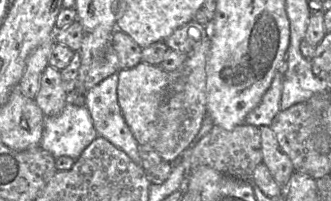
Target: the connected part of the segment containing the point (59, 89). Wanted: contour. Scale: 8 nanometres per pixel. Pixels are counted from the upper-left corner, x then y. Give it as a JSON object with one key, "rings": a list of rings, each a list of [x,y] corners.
{"rings":[[[50,64],[40,78],[39,90],[34,98],[45,117],[59,114],[68,102],[68,94],[62,86],[61,72]]]}

